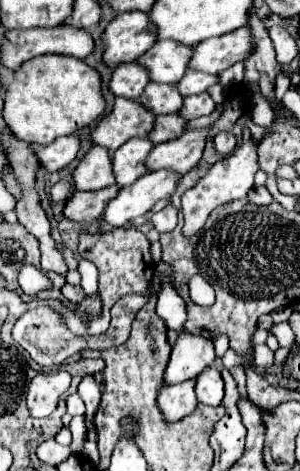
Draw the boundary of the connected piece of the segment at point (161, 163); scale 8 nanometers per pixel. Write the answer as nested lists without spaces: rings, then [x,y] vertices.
[[[209,127],[189,129],[177,139],[155,145],[155,149],[147,157],[147,167],[151,171],[157,169],[175,169],[179,173],[191,171],[201,161],[207,135]]]

